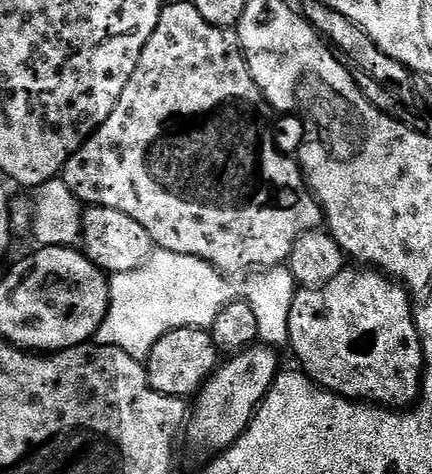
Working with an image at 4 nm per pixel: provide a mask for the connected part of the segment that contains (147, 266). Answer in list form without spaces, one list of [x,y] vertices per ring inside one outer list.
[[[170,250],[154,253],[149,261],[144,262],[139,268],[109,278],[109,310],[95,335],[96,345],[114,346],[127,352],[127,356],[131,356],[136,362],[144,363],[151,348],[155,348],[157,341],[167,336],[167,332],[192,326],[212,327],[215,316],[231,300],[229,286],[225,281],[226,275],[210,262],[204,262],[202,258],[173,254]]]

